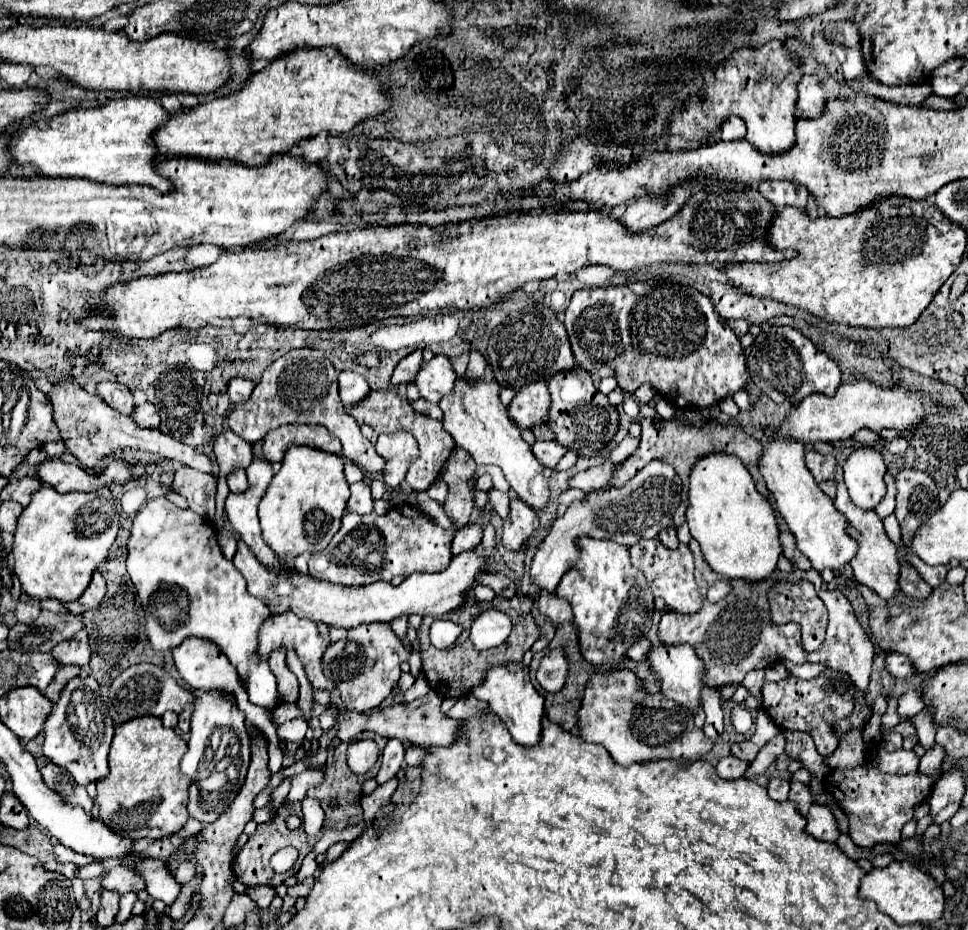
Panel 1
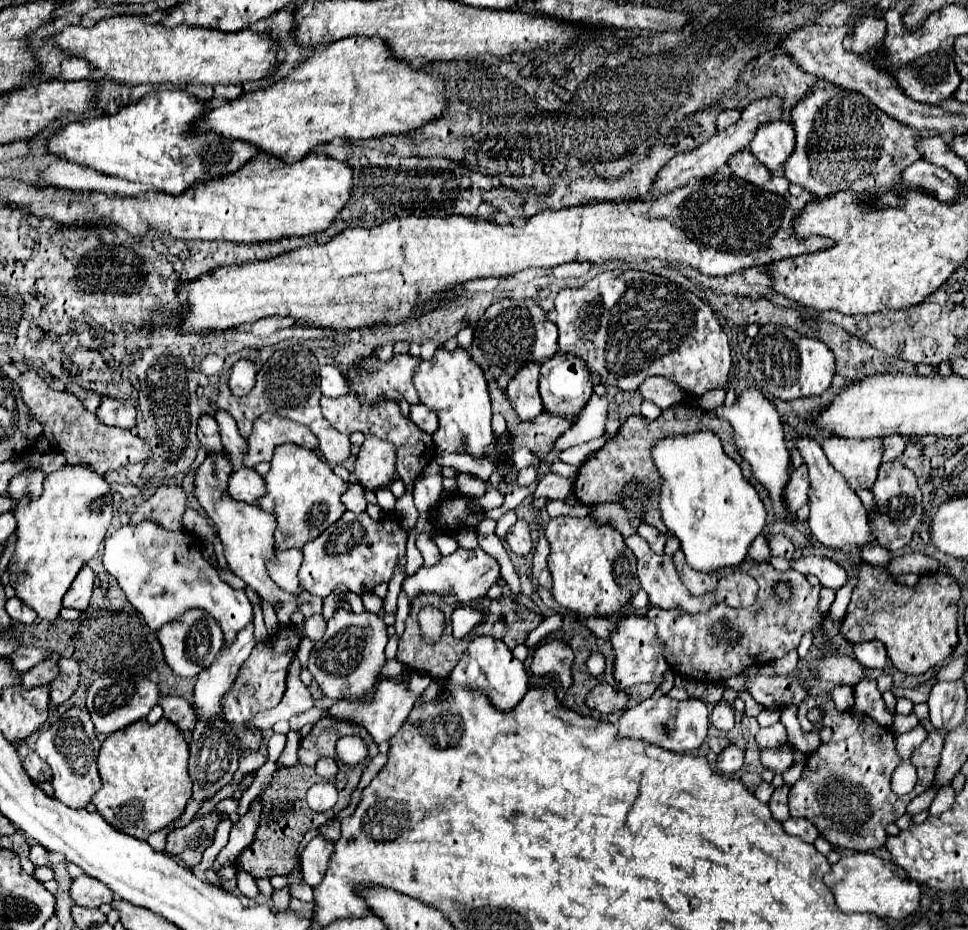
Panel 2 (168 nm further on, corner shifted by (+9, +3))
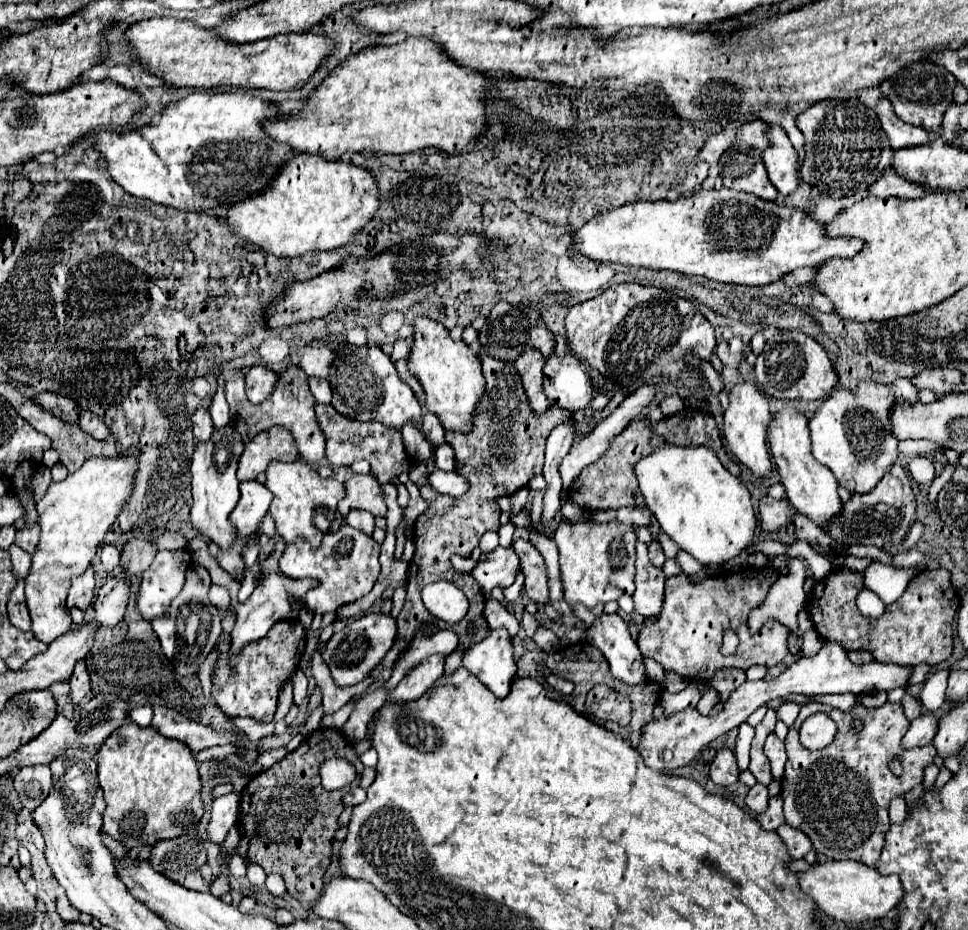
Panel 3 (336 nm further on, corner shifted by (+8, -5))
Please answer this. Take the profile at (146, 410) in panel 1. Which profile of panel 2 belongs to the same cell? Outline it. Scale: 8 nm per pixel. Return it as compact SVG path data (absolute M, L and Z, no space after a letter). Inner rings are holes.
M103 397L101 399L101 407L97 411L97 417L105 425L115 425L115 427L119 425L123 429L133 429L135 421L137 421L137 409L129 401Z

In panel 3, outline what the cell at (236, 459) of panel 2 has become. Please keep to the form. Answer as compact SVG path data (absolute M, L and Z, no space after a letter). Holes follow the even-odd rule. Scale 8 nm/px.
M218 373L216 379L218 379L218 389L212 397L212 421L214 421L214 427L226 427L228 421L230 421L230 413L228 413L228 403L226 403L226 397L224 397L224 377L222 377L222 373Z

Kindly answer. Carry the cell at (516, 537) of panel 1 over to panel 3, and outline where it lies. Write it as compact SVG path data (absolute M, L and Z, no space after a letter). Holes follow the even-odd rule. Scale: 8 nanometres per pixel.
M528 539L514 541L514 551L520 557L522 569L524 569L524 587L526 595L534 603L546 603L548 601L548 571L542 555L536 551L536 547Z

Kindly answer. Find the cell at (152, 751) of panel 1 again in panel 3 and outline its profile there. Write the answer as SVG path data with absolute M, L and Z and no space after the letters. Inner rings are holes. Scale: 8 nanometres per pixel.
M126 721L116 729L116 733L110 733L108 741L98 751L98 781L104 789L106 799L106 811L104 811L104 833L112 839L120 841L124 847L142 847L152 845L160 839L176 839L180 835L190 833L204 815L204 803L202 803L202 781L198 775L198 763L182 741L162 737L152 727L138 727L132 721Z

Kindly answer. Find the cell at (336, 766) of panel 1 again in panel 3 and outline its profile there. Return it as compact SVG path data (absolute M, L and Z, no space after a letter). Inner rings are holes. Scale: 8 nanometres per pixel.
M318 729L282 761L254 775L240 793L240 831L250 837L248 861L258 863L266 873L282 875L290 897L312 903L322 893L324 873L332 857L332 837L338 831L338 817L344 811L342 795L360 781L362 761L354 747L336 729ZM342 757L356 767L356 779L344 789L326 791L320 785L318 769L324 761Z

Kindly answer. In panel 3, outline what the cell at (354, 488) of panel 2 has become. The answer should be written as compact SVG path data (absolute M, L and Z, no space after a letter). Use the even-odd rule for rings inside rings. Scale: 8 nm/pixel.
M350 511L348 513L348 525L354 527L354 529L360 529L362 533L372 535L374 517L372 517L372 513L366 513L366 511Z

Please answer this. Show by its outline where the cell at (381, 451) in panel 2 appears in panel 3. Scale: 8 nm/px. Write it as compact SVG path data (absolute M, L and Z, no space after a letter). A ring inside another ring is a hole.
M374 473L366 475L350 475L348 481L344 483L346 487L346 499L340 501L340 513L346 521L346 515L350 509L364 509L372 513L374 517L384 517L386 515L386 503L382 499L382 489L380 483L376 481Z

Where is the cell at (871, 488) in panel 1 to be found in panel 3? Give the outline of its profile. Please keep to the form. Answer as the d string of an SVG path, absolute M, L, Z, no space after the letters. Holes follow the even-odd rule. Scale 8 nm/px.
M862 381L854 391L842 387L834 389L822 407L816 409L814 417L808 421L812 455L834 473L840 487L850 493L870 493L896 463L898 439L892 435L888 417L892 405L898 403L902 403L900 397L888 385Z

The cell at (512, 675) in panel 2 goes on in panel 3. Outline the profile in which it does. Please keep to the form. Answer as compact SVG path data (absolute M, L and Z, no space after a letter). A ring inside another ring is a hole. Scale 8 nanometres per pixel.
M492 629L480 643L472 645L462 663L496 697L506 697L516 677L512 637L506 629Z

